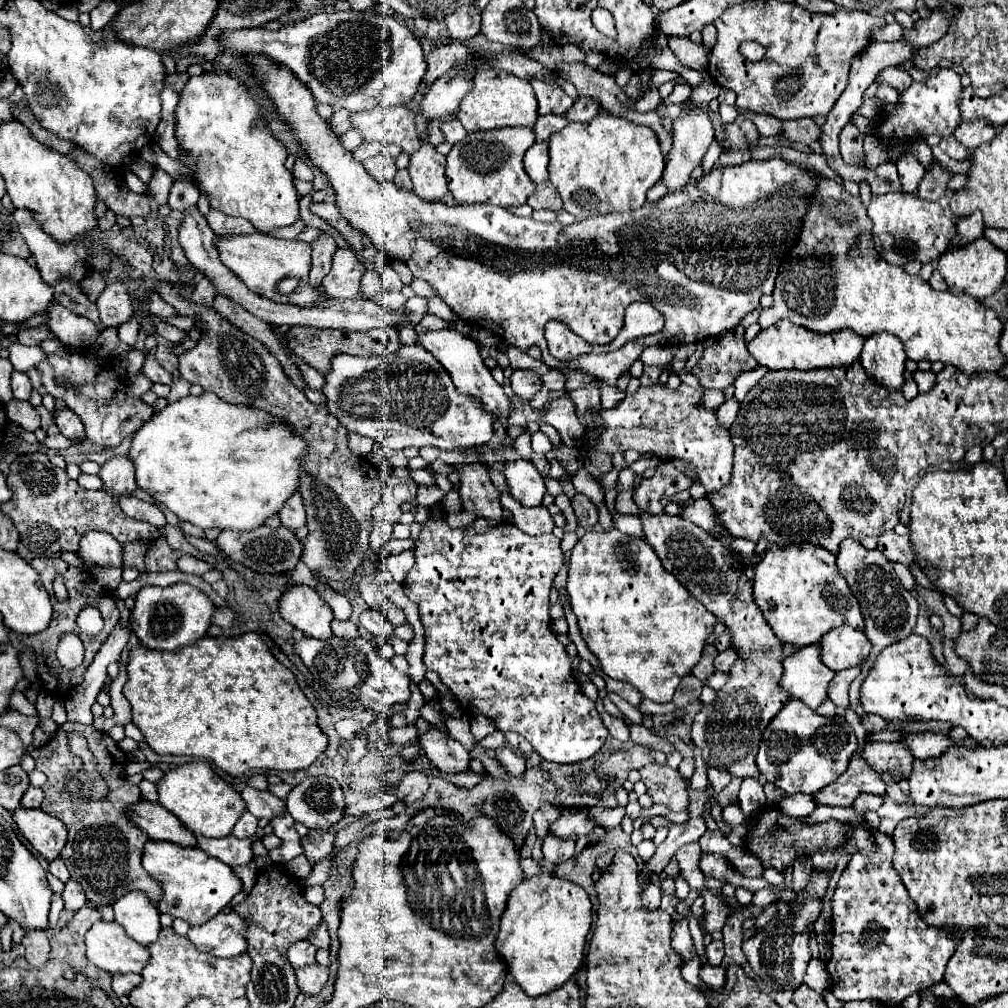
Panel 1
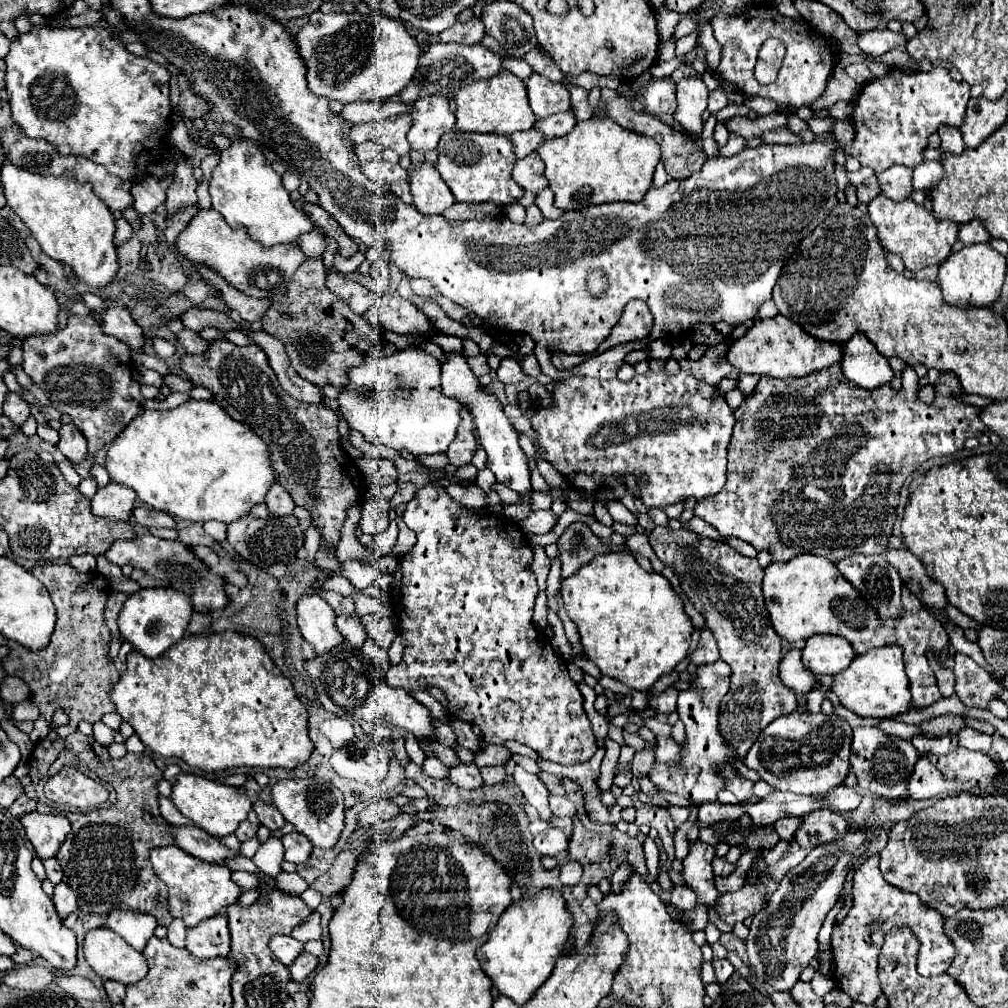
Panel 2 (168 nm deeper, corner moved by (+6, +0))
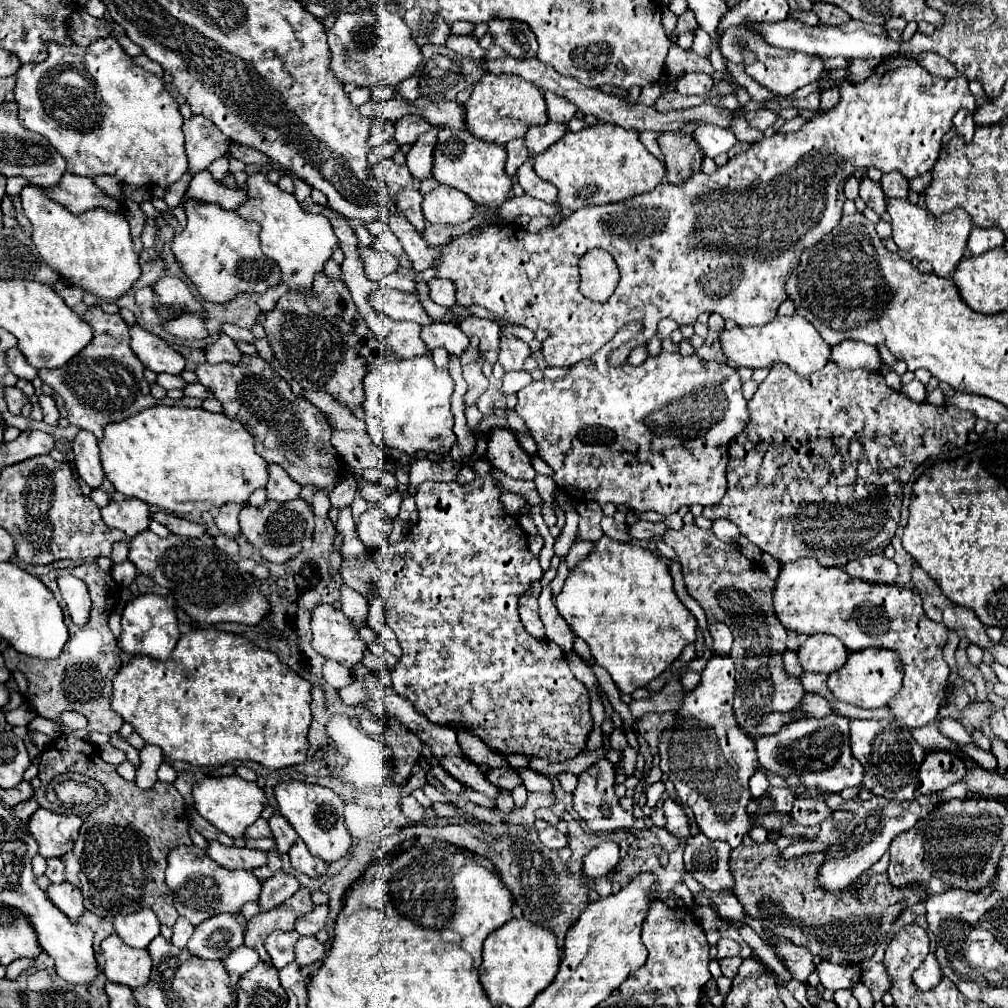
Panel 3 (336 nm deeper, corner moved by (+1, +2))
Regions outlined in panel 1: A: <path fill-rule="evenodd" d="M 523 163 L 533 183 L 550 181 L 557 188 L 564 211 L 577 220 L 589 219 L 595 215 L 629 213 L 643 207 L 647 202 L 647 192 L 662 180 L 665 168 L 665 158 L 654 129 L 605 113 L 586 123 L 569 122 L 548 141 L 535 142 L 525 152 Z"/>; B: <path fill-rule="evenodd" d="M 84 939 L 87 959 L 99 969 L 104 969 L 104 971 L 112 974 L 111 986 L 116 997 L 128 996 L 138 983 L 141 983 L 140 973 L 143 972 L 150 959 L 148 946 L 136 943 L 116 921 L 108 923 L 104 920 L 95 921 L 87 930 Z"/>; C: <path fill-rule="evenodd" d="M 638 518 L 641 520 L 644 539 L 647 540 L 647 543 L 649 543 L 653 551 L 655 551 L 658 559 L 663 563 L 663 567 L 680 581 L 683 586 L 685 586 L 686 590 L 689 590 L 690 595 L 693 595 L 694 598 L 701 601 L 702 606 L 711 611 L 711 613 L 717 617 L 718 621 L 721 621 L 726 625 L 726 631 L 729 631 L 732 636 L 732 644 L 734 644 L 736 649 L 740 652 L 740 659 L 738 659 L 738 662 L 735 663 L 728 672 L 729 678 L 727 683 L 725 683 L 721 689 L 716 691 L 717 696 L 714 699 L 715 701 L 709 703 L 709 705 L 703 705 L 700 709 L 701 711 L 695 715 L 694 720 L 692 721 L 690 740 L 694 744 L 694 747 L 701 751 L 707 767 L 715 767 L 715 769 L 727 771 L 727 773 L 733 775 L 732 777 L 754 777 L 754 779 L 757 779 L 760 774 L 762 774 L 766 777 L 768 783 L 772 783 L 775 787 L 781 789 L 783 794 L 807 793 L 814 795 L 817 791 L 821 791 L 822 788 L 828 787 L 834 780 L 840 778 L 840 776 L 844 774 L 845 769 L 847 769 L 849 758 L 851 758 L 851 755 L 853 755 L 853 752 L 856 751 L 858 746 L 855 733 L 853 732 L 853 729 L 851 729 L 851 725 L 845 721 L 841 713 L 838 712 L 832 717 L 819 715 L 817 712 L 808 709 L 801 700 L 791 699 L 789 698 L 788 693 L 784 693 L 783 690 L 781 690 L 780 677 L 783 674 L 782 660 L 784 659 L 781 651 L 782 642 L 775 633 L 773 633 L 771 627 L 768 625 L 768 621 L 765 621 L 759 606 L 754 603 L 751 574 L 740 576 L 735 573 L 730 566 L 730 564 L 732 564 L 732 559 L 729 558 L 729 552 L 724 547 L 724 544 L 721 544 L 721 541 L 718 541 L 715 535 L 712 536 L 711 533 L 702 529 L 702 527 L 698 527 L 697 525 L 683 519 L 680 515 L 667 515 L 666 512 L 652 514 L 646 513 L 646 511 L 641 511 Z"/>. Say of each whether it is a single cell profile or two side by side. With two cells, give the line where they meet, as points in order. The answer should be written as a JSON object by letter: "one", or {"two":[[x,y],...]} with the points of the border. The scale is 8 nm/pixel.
{"A":{"two":[[548,141],[548,161],[548,180]]},"B":{"two":[[111,973],[134,972],[139,974]]},"C":{"two":[[790,698],[763,729],[760,736],[755,757],[756,767],[760,773]]}}

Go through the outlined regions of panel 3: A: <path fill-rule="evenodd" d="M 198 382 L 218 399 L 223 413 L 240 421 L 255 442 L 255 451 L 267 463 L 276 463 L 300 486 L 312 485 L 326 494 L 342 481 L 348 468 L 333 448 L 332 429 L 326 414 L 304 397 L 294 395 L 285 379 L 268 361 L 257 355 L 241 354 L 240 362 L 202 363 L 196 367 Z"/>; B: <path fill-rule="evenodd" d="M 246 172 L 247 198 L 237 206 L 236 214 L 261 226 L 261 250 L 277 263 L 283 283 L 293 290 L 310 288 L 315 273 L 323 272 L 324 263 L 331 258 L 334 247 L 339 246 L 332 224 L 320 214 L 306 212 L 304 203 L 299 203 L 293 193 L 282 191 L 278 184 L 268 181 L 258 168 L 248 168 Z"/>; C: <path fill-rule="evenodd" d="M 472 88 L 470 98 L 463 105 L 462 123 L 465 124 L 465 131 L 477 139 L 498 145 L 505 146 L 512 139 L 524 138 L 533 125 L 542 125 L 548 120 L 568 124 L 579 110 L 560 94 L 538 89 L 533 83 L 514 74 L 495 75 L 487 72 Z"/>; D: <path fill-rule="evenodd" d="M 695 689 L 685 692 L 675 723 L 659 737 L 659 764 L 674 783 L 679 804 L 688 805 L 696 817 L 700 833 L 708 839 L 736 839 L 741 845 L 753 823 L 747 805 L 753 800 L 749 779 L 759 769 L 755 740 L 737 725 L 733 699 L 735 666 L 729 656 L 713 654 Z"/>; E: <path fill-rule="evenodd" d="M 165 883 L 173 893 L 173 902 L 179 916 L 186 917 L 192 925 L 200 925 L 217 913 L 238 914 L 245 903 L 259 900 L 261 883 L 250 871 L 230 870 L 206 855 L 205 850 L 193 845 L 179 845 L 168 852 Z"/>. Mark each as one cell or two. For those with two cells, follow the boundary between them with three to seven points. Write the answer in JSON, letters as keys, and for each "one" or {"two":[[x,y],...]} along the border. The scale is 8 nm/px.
{"A":"one","B":"one","C":{"two":[[541,90],[544,105],[549,119]]},"D":"one","E":"one"}

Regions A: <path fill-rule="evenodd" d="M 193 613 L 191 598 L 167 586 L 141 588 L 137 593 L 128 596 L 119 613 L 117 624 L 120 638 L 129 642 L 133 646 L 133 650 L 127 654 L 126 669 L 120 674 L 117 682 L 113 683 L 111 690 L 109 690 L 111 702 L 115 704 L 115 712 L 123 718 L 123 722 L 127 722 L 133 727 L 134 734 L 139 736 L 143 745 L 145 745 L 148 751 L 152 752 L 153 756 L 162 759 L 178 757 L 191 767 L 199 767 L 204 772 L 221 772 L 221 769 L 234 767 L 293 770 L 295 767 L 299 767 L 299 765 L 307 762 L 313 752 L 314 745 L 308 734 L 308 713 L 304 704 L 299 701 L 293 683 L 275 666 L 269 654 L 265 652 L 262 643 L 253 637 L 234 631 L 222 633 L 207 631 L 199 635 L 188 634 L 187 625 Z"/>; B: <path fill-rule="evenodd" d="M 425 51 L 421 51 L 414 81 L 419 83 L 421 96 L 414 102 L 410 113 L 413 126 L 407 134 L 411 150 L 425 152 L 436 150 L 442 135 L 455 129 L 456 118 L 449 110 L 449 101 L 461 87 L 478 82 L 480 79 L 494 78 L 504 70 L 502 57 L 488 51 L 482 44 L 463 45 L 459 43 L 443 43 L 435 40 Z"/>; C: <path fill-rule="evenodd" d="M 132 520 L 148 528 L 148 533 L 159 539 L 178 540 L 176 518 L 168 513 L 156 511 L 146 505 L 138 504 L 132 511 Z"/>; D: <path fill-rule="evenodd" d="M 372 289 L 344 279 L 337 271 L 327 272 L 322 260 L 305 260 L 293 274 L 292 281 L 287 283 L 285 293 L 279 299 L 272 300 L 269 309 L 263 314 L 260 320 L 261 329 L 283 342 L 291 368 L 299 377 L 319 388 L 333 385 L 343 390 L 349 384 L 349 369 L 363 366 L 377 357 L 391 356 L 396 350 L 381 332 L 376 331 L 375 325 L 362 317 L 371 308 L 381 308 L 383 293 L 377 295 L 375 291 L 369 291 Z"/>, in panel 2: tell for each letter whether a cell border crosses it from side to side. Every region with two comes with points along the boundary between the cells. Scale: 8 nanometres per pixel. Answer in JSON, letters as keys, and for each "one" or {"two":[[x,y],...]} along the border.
{"A":{"two":[[187,633],[173,646],[154,658],[149,658],[137,650],[133,650]]},"B":{"two":[[420,96],[441,94],[449,100]]},"C":{"two":[[148,528],[151,526],[164,526],[176,530]]},"D":{"two":[[328,272],[326,275],[326,286],[361,316]]}}

